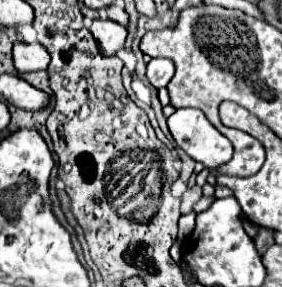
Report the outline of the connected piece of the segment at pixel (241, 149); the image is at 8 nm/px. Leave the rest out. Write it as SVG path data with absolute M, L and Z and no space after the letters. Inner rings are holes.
M219 123L219 125L221 125L219 127L221 135L225 135L233 143L235 153L233 153L233 159L229 163L219 167L217 173L237 175L237 177L255 175L265 161L264 147L257 139L251 139L251 135L243 133L243 131L229 129L223 123Z

